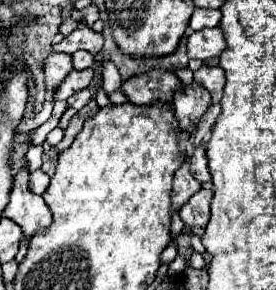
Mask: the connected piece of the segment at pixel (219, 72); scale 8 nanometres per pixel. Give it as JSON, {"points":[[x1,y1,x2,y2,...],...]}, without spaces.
{"points":[[202,66,200,70,194,72,194,82,200,82,212,96,212,104,220,102,222,92,224,92,224,70,222,68,210,68,210,66]]}

